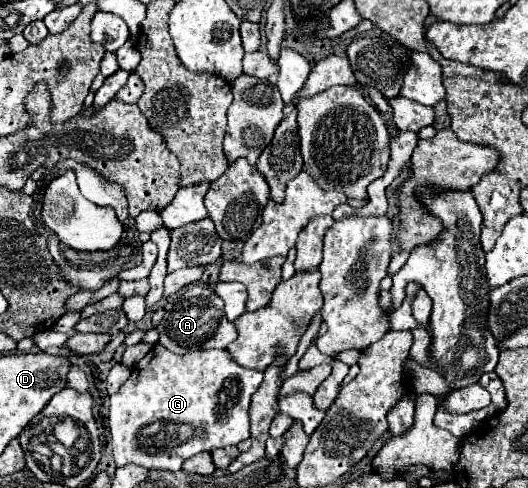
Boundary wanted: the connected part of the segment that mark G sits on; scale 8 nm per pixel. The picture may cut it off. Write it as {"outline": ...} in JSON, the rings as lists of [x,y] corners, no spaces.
{"outline":[[[156,343],[134,367],[128,381],[110,395],[110,435],[118,467],[128,463],[180,471],[184,459],[202,451],[238,445],[250,437],[250,397],[264,371],[238,365],[228,349],[190,351],[176,355]]]}

